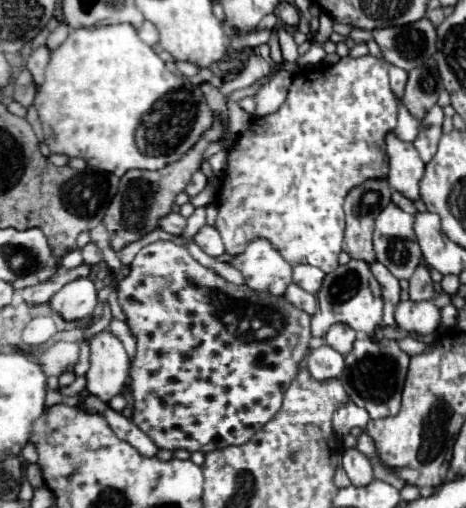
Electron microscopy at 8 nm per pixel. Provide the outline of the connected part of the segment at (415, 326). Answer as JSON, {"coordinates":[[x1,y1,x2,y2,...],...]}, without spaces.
{"coordinates":[[401,301,395,307,395,321,401,329,417,335,431,335,441,323,441,309,431,301]]}

